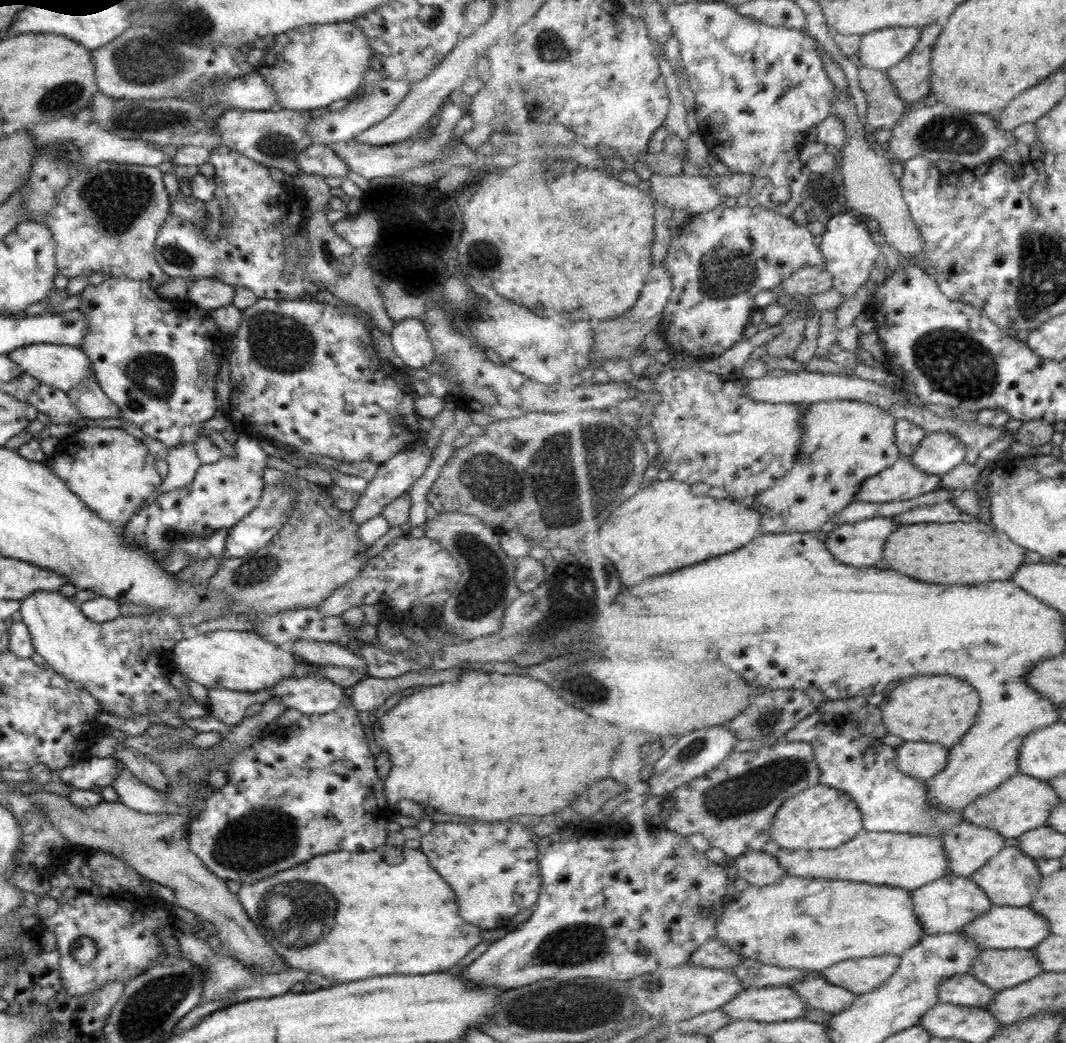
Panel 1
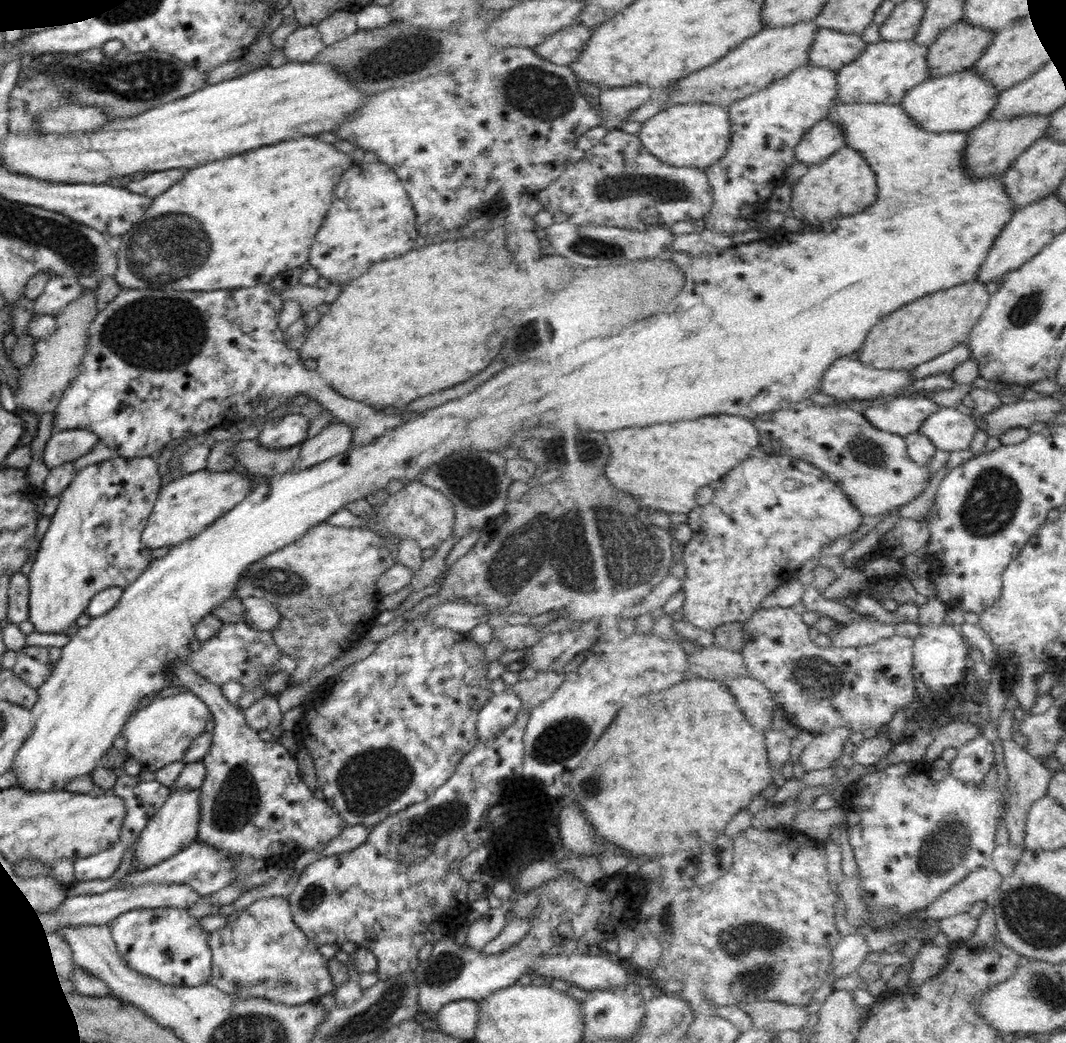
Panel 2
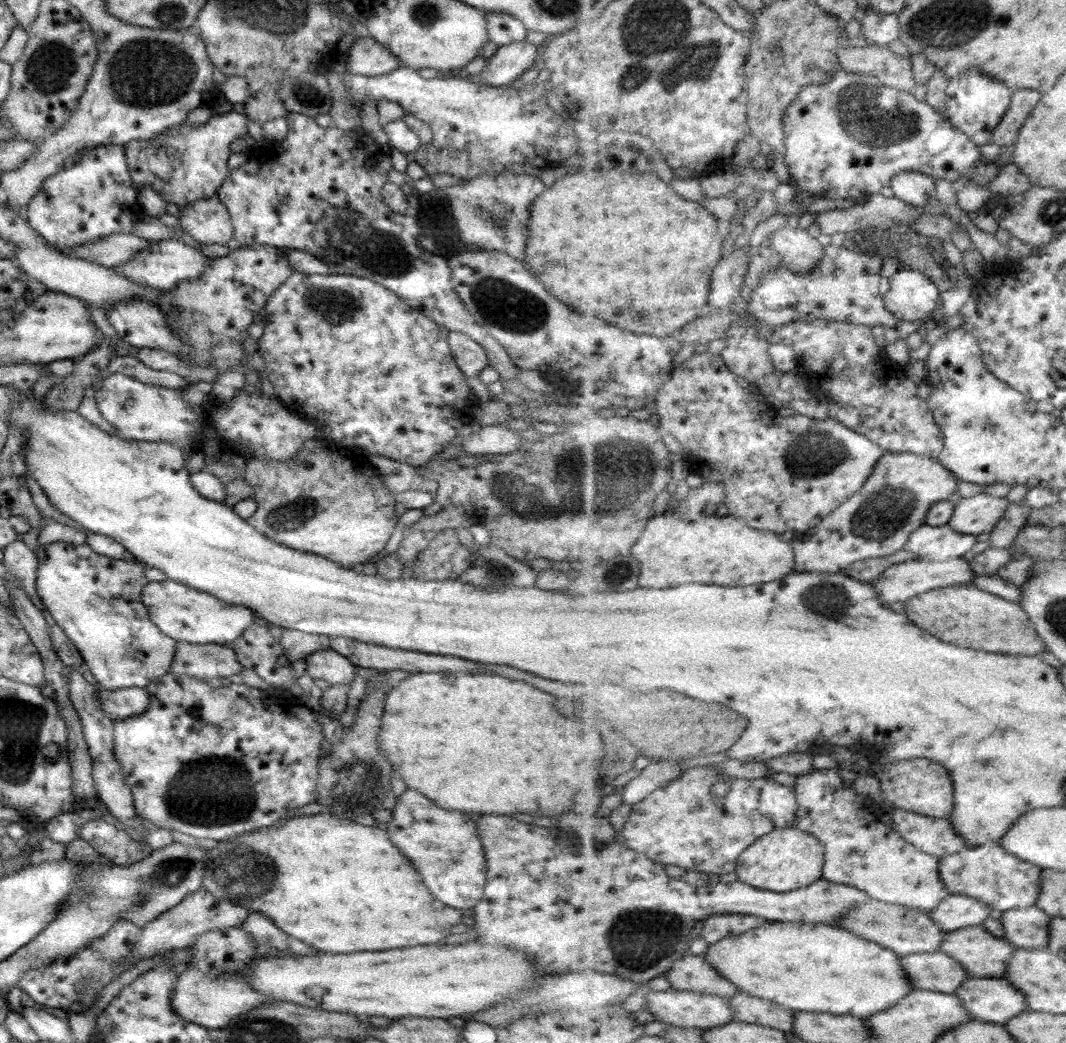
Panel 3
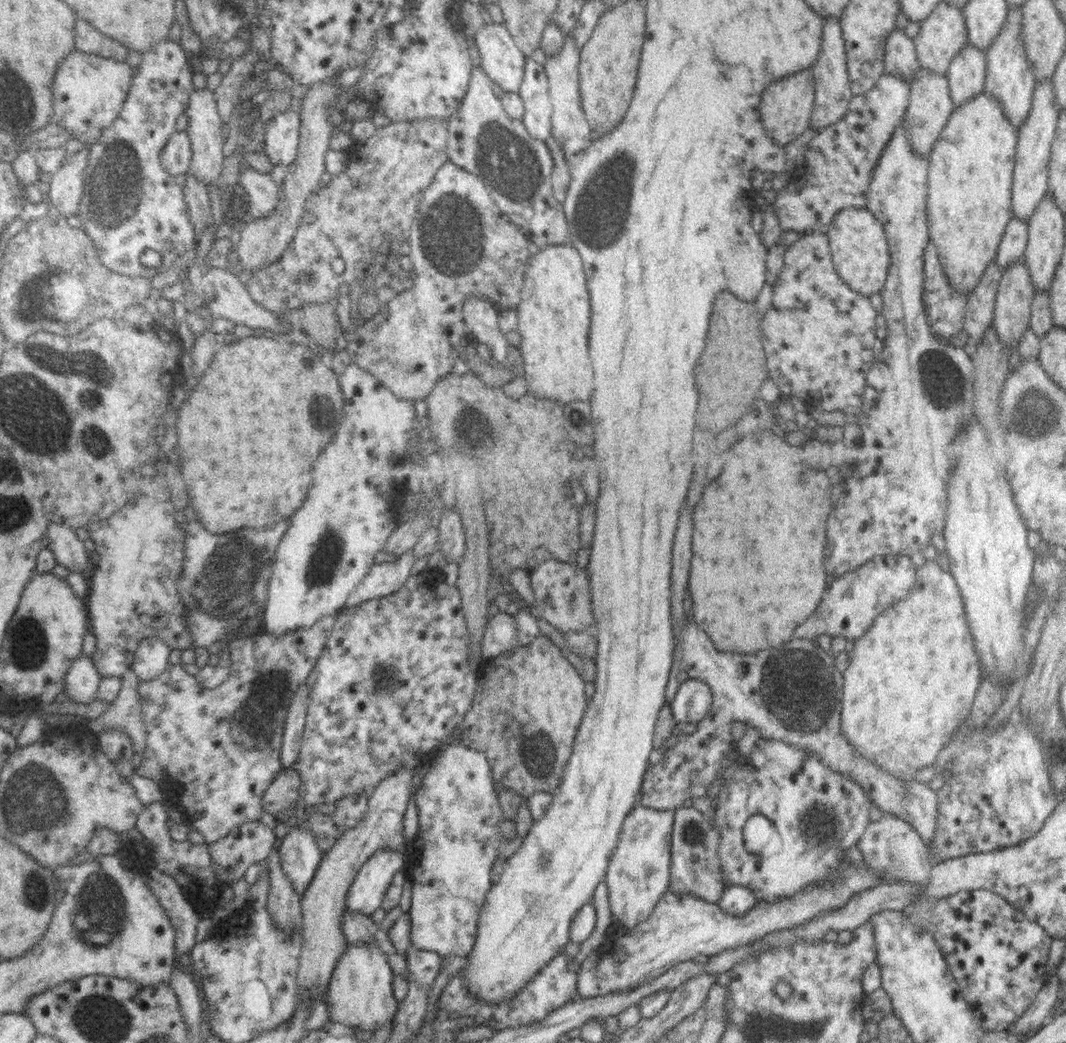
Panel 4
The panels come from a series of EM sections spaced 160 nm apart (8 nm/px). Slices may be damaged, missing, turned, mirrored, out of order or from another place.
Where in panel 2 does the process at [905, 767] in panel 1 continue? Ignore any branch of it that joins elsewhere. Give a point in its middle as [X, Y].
[826, 139]

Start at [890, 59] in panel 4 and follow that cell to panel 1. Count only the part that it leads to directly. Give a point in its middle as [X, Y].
[971, 846]

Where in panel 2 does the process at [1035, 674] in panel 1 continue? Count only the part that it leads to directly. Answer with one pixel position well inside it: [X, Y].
[995, 145]

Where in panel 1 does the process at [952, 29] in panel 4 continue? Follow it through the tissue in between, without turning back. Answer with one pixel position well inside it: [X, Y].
[1013, 878]

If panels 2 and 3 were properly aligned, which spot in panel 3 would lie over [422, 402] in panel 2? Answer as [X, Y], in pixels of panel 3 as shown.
[453, 663]

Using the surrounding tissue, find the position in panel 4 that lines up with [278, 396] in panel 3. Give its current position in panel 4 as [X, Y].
[419, 782]

